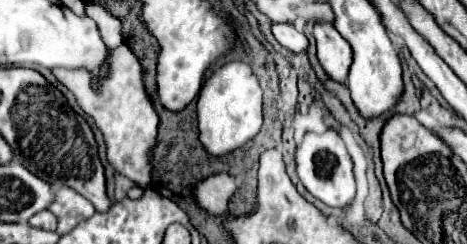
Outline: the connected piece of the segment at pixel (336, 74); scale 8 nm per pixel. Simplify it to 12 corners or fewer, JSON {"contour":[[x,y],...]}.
{"contour":[[338,33],[318,35],[318,61],[336,83],[346,83],[353,60]]}

